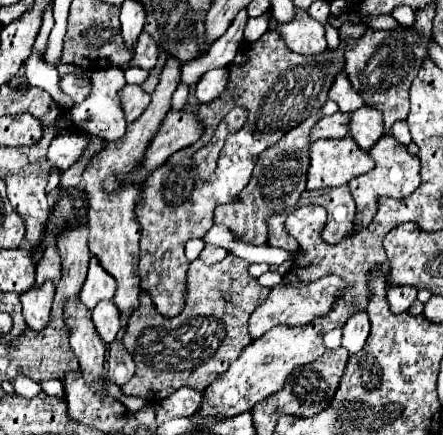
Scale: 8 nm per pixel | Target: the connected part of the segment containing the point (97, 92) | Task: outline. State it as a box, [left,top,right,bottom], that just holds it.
[69,66,127,142]

